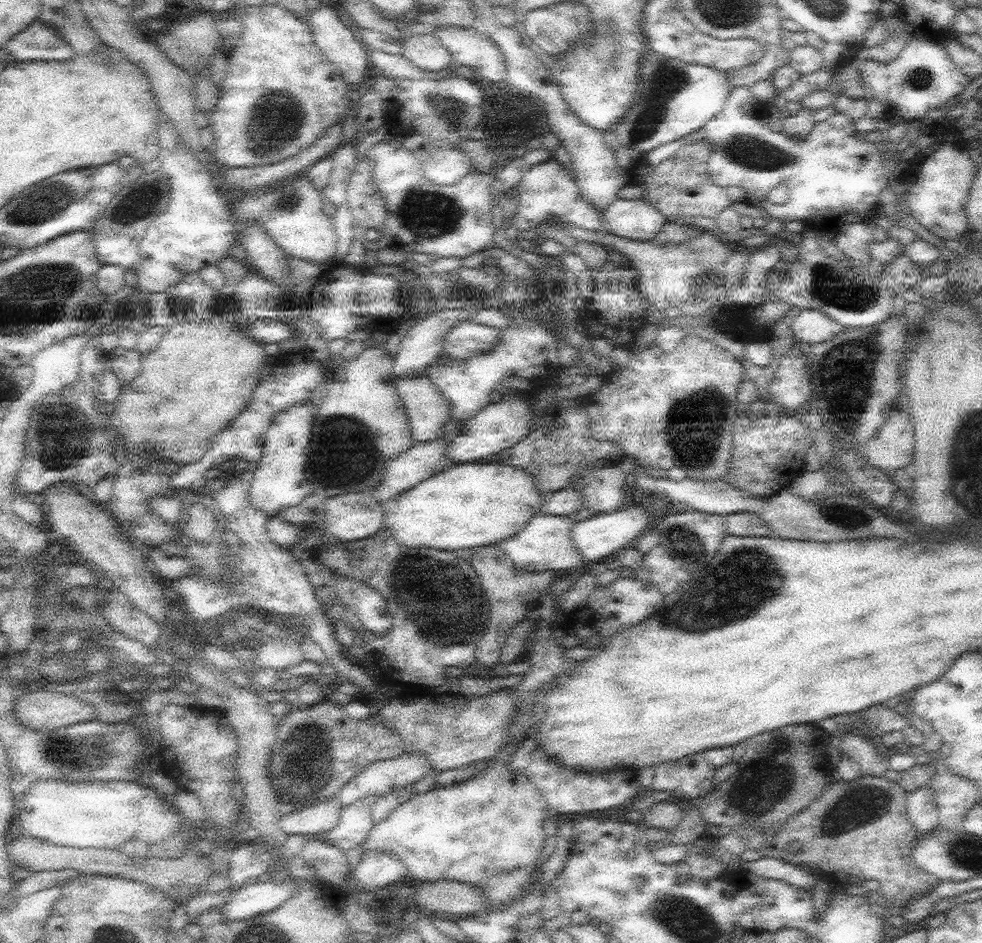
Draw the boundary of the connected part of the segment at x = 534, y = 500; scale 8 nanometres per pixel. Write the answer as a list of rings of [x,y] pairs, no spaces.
[[[505,461],[501,464],[454,464],[448,471],[444,470],[422,481],[401,495],[395,510],[388,514],[384,512],[384,530],[392,530],[396,540],[405,547],[460,550],[481,548],[512,538],[522,531],[534,516],[542,512],[542,505],[552,493],[542,494],[530,472],[511,466]]]

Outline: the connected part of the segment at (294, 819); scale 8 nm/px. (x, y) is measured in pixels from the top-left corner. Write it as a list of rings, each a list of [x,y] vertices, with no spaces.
[[[336,795],[330,800],[321,800],[282,816],[279,824],[288,835],[320,836],[332,830],[339,823],[342,809],[341,798]]]

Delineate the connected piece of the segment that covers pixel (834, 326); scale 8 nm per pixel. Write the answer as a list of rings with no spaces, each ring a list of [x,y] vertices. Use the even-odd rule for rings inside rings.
[[[802,309],[791,324],[794,338],[801,342],[820,344],[840,334],[846,327],[821,310]]]

